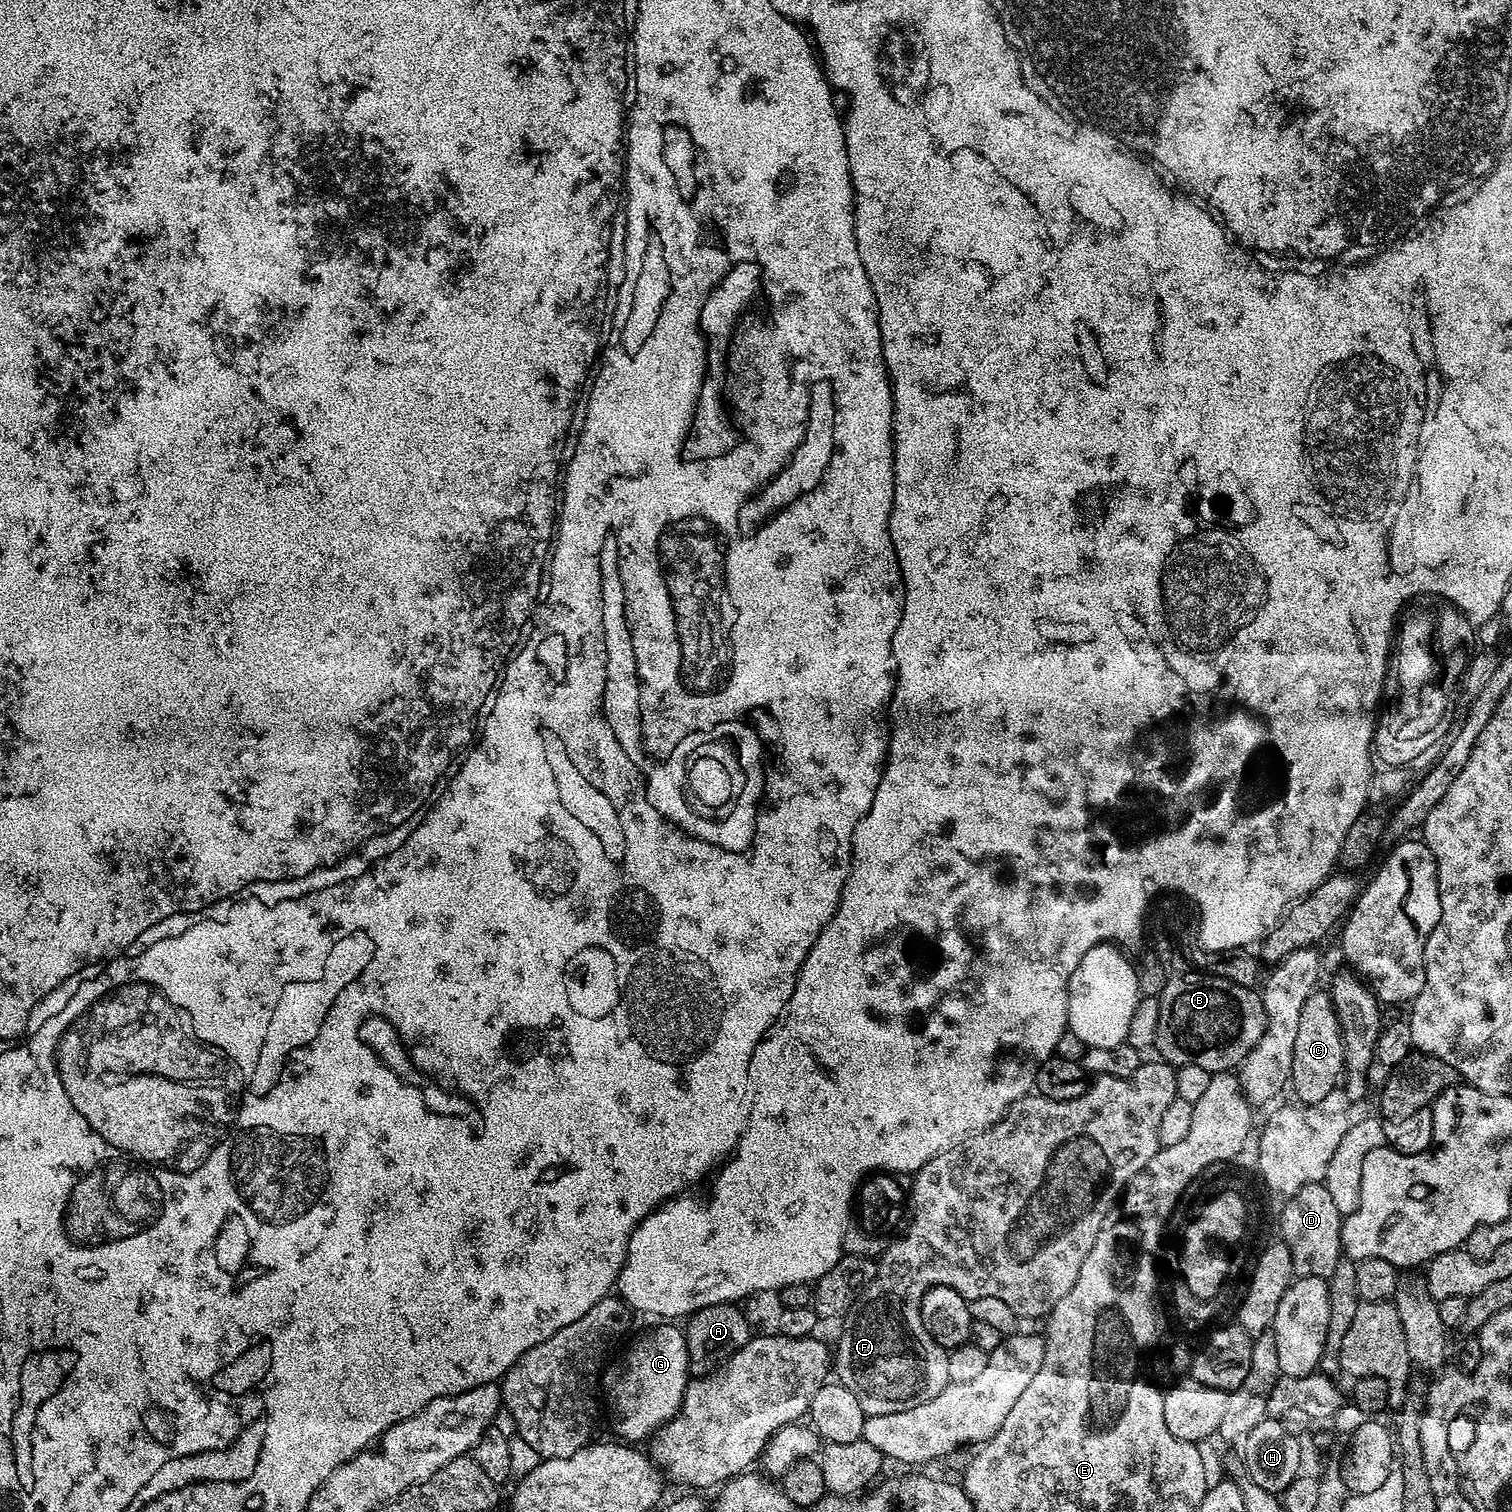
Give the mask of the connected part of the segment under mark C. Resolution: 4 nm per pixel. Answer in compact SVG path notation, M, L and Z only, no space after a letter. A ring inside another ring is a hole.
M1317 990L1306 998L1302 1006L1302 1015L1298 1022L1298 1035L1294 1042L1294 1058L1290 1088L1296 1091L1295 1099L1302 1104L1322 1102L1326 1094L1337 1091L1344 1071L1344 1039L1340 1033L1338 1014L1332 1005L1331 995L1327 991Z

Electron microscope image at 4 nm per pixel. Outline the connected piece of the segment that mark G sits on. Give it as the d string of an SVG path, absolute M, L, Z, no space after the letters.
M664 1323L668 1324L654 1329L653 1332L646 1333L641 1340L633 1342L632 1349L624 1356L624 1365L621 1366L620 1373L616 1376L616 1381L608 1388L608 1396L612 1399L613 1406L616 1407L616 1432L620 1435L617 1437L621 1441L647 1441L660 1425L665 1424L671 1416L676 1415L676 1411L679 1410L680 1403L684 1397L684 1392L688 1389L690 1383L690 1375L688 1376L690 1361L686 1350L686 1342L684 1341L684 1333L679 1327L675 1328L672 1325L675 1323Z

